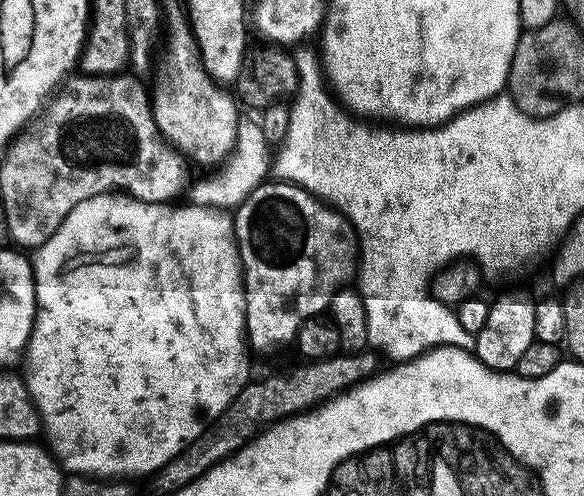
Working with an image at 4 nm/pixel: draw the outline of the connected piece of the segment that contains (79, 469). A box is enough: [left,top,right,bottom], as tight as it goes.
[23,194,250,478]

